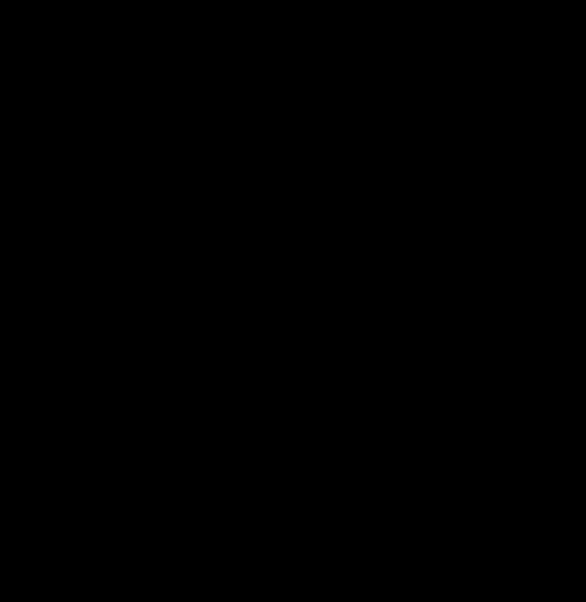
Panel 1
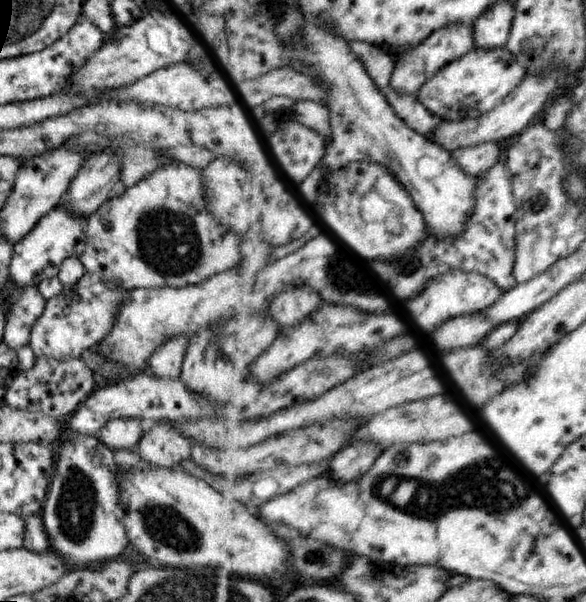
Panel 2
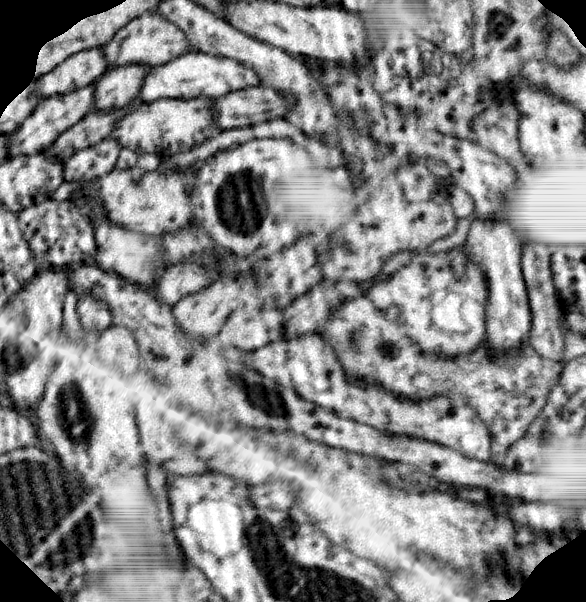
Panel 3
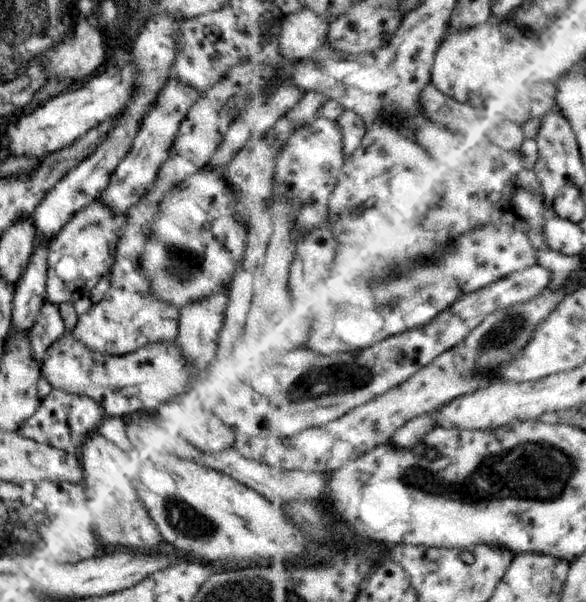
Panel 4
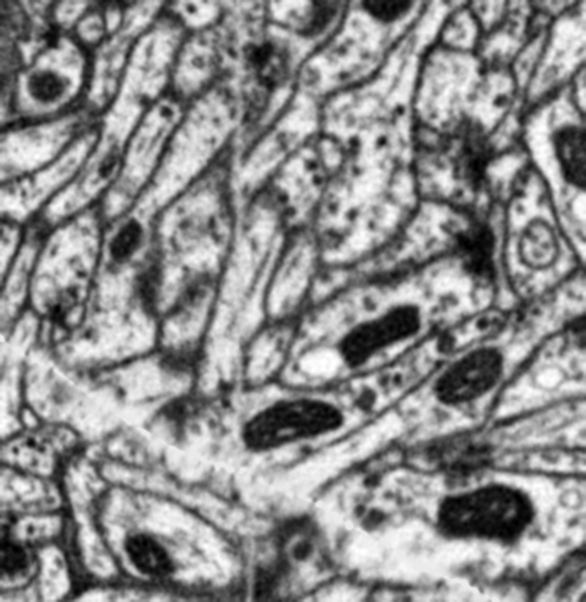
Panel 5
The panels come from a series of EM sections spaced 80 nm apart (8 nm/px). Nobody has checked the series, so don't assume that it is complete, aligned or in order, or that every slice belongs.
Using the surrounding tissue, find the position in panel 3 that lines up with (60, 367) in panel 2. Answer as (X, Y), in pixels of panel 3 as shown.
(79, 227)

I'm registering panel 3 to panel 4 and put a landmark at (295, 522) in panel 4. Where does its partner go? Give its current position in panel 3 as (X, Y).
(140, 475)

